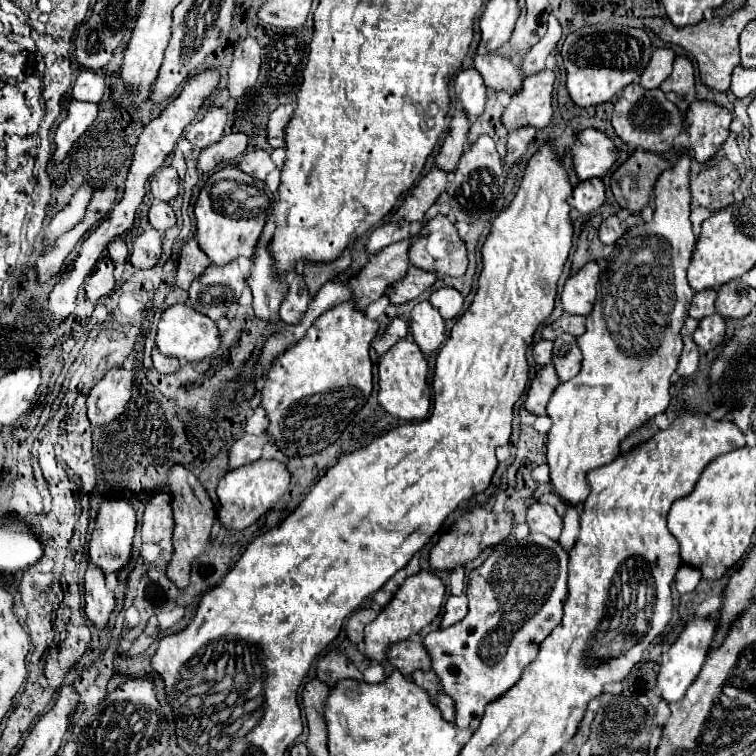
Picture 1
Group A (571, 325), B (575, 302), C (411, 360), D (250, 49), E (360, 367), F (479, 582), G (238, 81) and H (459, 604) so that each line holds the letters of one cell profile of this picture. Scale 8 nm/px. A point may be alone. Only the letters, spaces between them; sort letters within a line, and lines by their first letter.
A
B
C
D G
E
F
H

